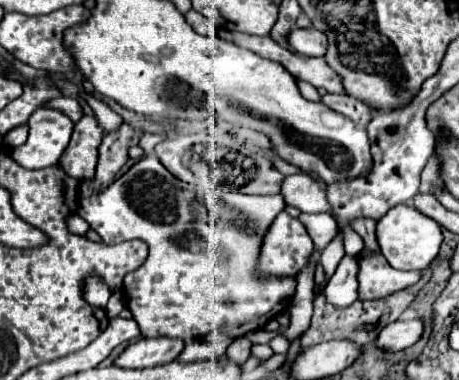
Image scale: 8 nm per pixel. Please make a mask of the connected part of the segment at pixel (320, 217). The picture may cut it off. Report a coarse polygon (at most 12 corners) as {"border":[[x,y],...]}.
{"border":[[300,214],[314,246],[320,250],[338,234],[328,214]]}

